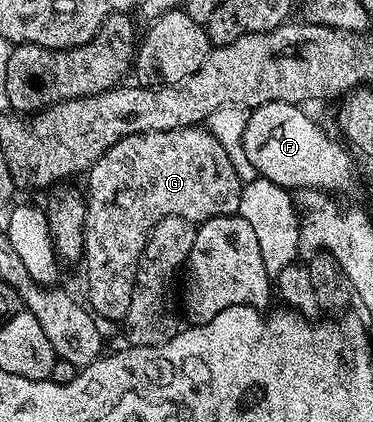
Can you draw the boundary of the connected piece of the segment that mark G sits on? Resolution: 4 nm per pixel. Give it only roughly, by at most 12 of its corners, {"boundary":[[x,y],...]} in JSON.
{"boundary":[[203,126],[122,137],[88,168],[86,303],[122,321],[154,225],[237,214]]}

